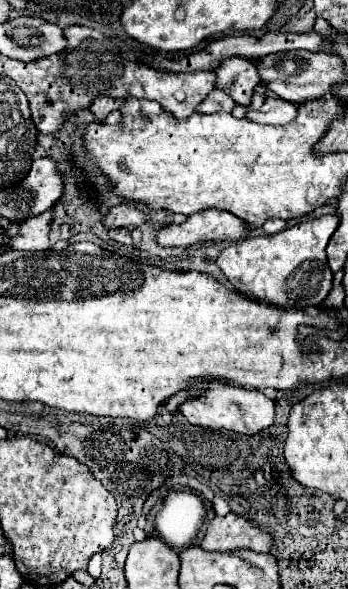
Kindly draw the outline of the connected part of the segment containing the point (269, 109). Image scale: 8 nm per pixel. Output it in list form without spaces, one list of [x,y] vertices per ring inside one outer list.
[[[267,96],[263,106],[259,110],[249,110],[245,114],[247,120],[251,122],[259,122],[259,124],[273,124],[273,126],[281,126],[287,124],[295,118],[297,114],[297,106],[291,102],[285,102],[281,98],[275,96]]]

